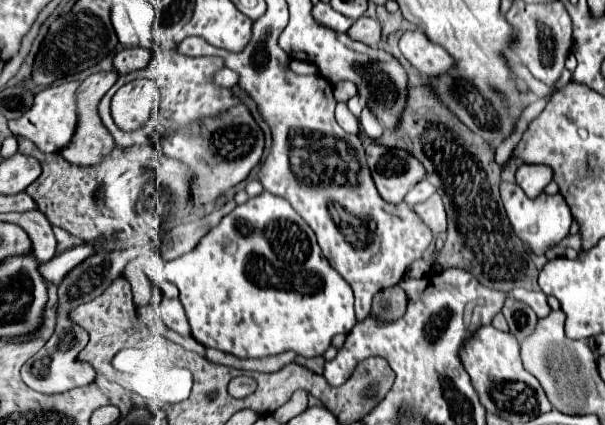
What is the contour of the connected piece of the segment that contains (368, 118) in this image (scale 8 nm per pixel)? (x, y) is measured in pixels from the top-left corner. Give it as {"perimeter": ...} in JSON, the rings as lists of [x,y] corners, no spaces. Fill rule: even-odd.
{"perimeter":[[[363,111],[363,113],[361,113],[359,123],[363,125],[363,129],[365,129],[365,133],[367,133],[367,137],[369,137],[371,141],[377,141],[377,139],[383,135],[383,127],[373,119],[373,115],[369,115],[369,111]]]}

